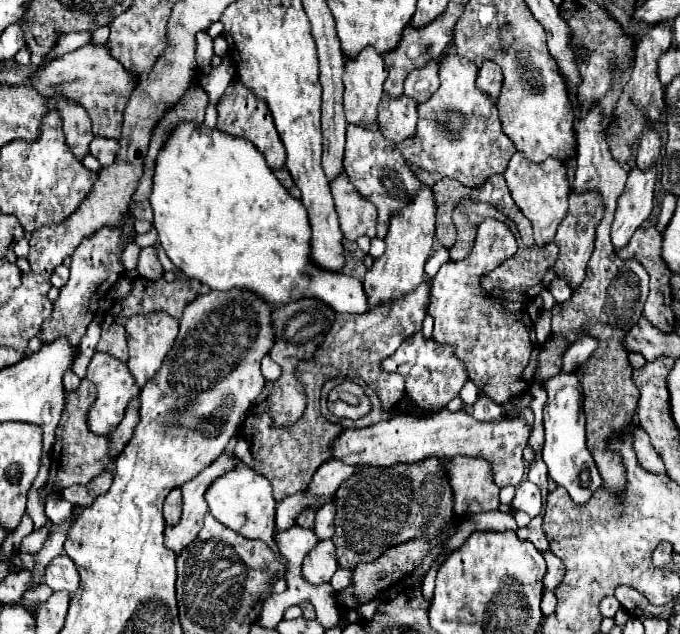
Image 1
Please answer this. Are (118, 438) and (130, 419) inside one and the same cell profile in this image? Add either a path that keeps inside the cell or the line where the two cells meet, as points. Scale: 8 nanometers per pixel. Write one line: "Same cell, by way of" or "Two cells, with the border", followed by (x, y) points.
Same cell, by way of (123, 429)

